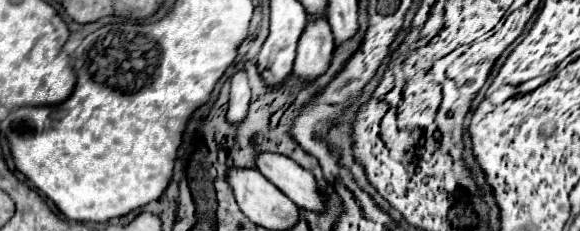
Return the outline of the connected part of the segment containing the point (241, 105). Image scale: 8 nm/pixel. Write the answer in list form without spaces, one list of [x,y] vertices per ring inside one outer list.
[[[241,68],[231,80],[231,100],[227,110],[227,122],[231,124],[241,122],[241,118],[247,114],[249,102],[251,102],[251,86],[247,78],[247,70]]]

